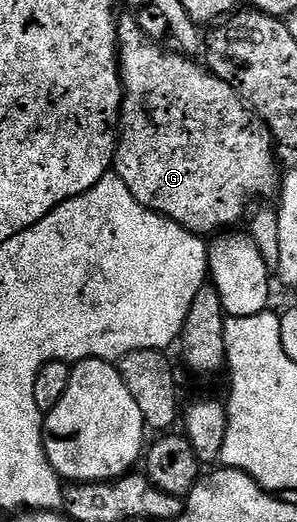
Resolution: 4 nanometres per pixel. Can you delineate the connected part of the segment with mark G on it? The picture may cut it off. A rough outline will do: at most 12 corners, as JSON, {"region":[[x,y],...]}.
{"region":[[118,20],[113,171],[189,232],[280,188],[266,123]]}

